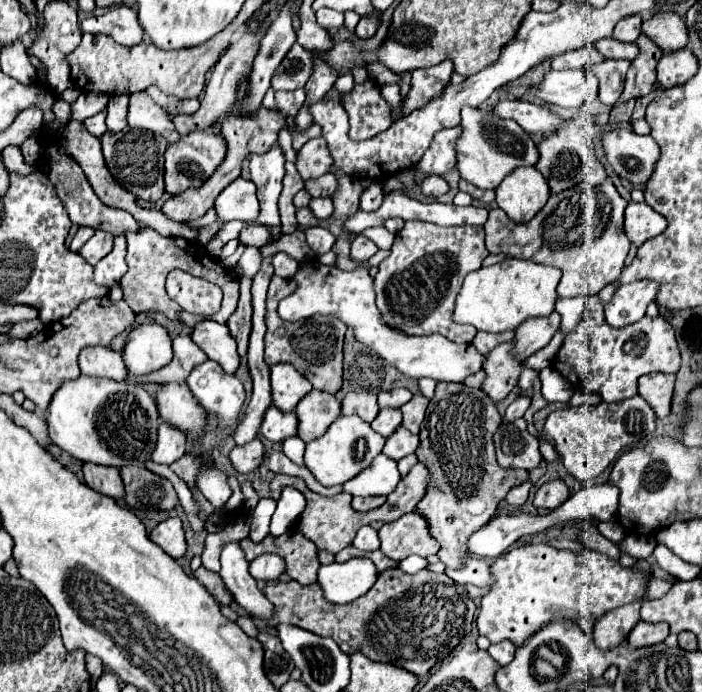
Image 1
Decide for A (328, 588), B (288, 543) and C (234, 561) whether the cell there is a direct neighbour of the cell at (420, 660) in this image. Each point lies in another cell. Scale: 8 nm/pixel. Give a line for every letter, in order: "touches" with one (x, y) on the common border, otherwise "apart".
A: touches (348, 602)
B: touches (302, 584)
C: touches (271, 604)

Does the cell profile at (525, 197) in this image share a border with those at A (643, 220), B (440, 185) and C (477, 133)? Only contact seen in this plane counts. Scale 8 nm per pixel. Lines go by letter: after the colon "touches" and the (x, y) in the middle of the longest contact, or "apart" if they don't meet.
A: apart
B: apart
C: touches (512, 170)

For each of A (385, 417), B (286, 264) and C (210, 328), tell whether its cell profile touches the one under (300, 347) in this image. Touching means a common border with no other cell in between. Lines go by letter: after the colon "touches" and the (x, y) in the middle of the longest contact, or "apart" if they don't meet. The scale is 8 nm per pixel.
A: apart
B: touches (282, 276)
C: apart

